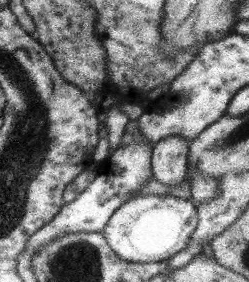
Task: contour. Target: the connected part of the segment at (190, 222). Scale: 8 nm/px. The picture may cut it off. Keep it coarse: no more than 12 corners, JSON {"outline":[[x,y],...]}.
{"outline":[[125,200],[102,232],[121,260],[167,261],[187,247],[195,205]]}

